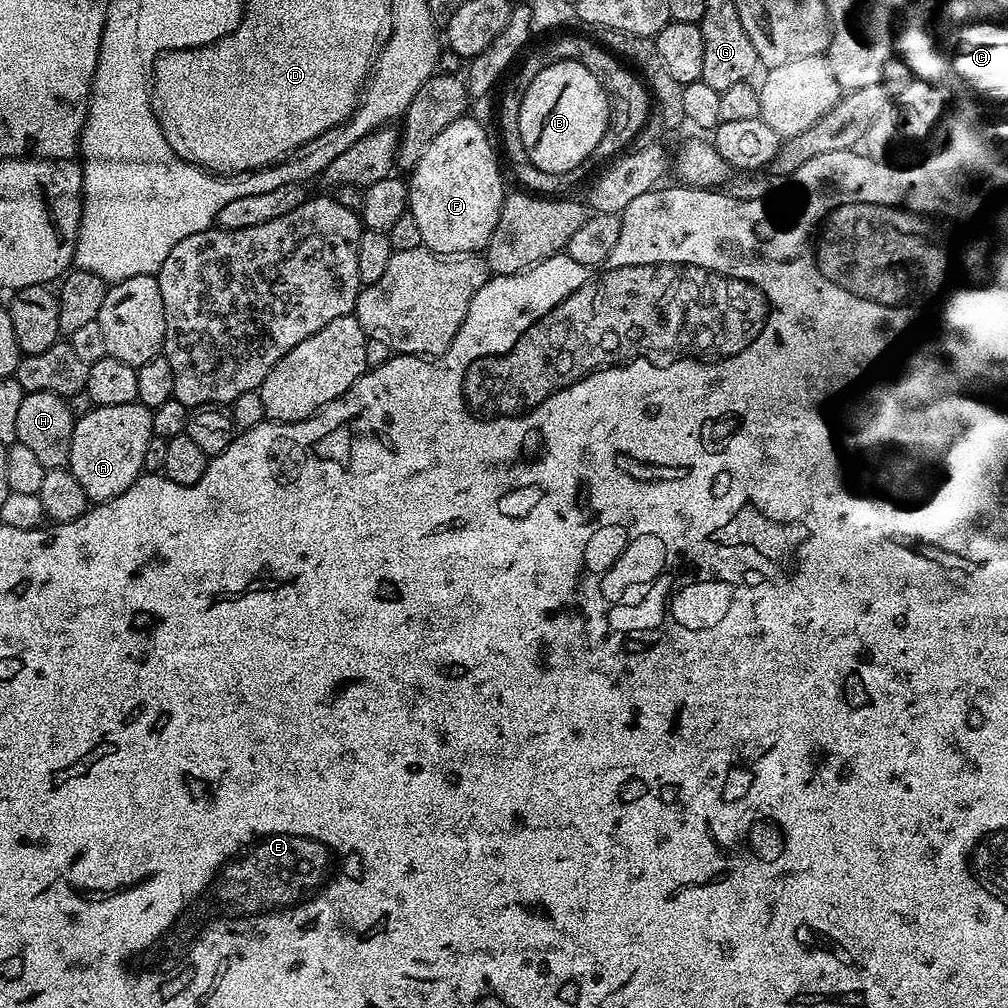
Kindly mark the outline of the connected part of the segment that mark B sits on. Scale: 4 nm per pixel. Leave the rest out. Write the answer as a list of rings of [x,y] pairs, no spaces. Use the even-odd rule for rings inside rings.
[[[556,60],[551,63],[529,82],[524,96],[519,97],[520,112],[514,128],[516,132],[520,131],[520,144],[535,171],[569,174],[587,156],[591,157],[598,142],[602,142],[605,130],[610,127],[610,101],[598,78],[594,78],[594,74],[586,70],[586,66],[576,60]]]

